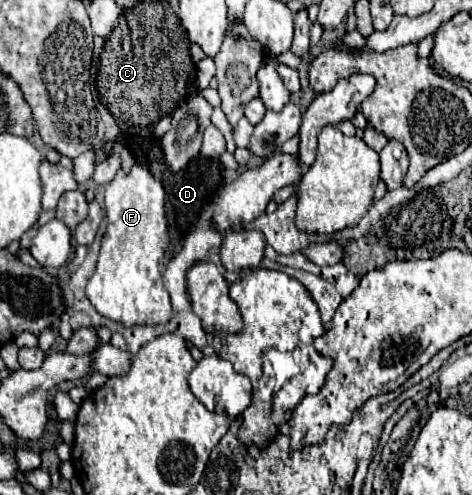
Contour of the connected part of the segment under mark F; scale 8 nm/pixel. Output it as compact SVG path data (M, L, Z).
M135 165L129 175L119 171L107 185L105 211L109 225L101 241L97 269L87 283L87 299L103 317L123 327L167 323L171 303L163 285L163 271L169 233L163 185L143 165Z

